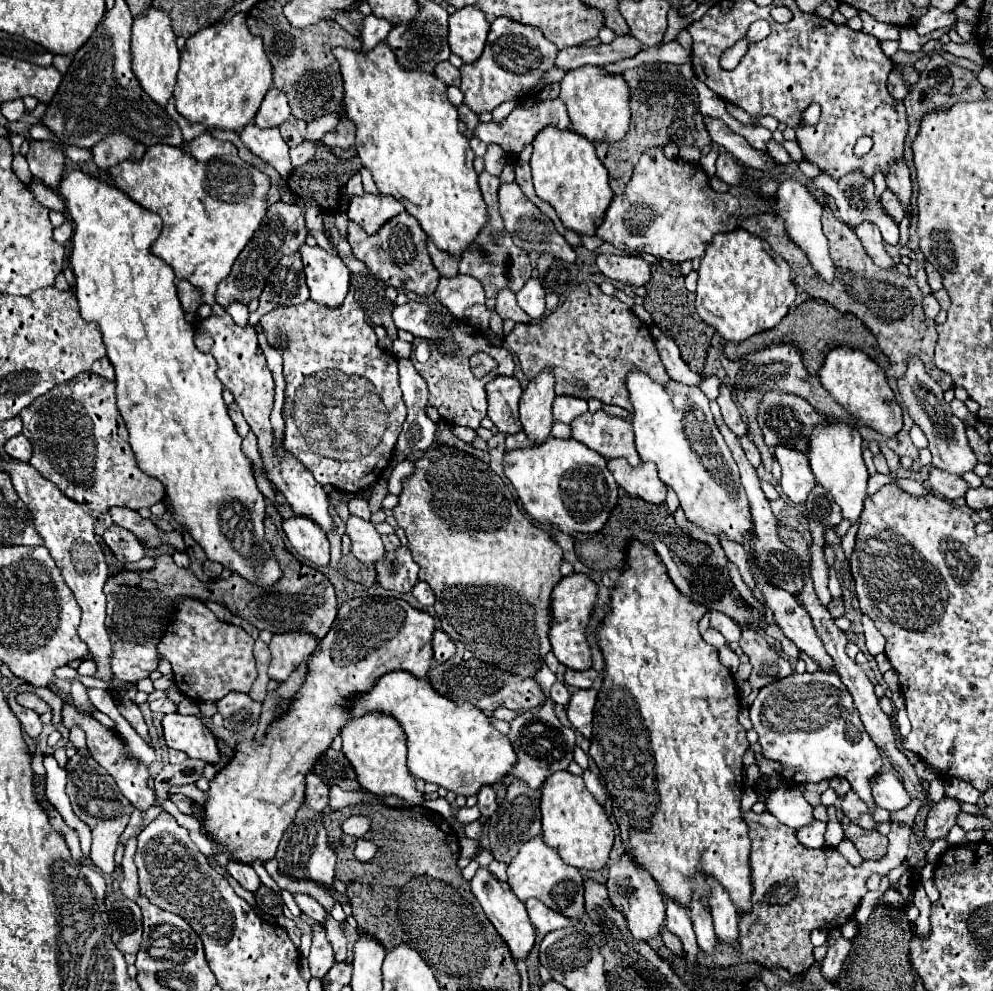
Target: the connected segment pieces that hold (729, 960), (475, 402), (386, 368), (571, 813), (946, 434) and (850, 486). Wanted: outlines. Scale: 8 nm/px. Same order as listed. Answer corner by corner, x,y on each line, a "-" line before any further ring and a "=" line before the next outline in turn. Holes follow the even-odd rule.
747,811
743,813
745,823
749,825
749,837
751,837
751,885
753,885
753,907
749,913
739,913
739,949
733,949
731,945
723,943
717,939
715,951
707,955
705,951
699,951
695,955
695,963
699,967
707,969
729,969
739,963
761,963
767,965
767,961
777,961
777,965
785,967
789,973
799,975
807,971
813,965
813,943
809,941
809,933
813,929
823,929
829,931
833,927
841,927
857,909
859,899
867,893
865,881
871,873
885,875
891,869
895,869
909,853
909,837
911,837
911,827
901,827
901,825
891,825
889,833
889,853
881,861
863,861
859,867
849,865
837,849
831,847
821,847
821,849
809,849
799,843
797,831
779,823
771,813
753,813
=
455,325
453,327
453,337
459,345
459,353
457,355
439,355
437,351
433,351
433,355
429,357
429,361
425,363
419,363
414,357
414,353
411,353
409,359
413,361
417,373
425,379
427,383
427,389
429,389
429,405
433,405
441,419
449,425
467,425
471,429
477,429
481,419
487,417
487,399
485,399
485,383
491,381
493,377
497,375
513,375
513,369
515,369
515,363
513,363
513,357
511,353
505,349
505,347
497,347
493,345
481,331
473,329
473,327
461,327
461,325
-
473,353
487,353
491,355
495,361
497,361
497,369
493,369
489,375
485,375
483,379
475,379
471,369
469,369
469,357
=
349,291
339,311
327,311
327,307
319,307
319,303
305,301
263,315
261,325
269,345
275,345
277,333
287,335
287,349
279,349
283,355
283,377
287,381
283,407
285,449
293,453
321,485
329,483
343,493
361,493
369,489
391,463
403,419
407,417
407,407
401,399
397,361
377,347
377,335
365,321
365,313
353,299
353,291
=
557,771
547,779
547,787
541,789
541,815
543,815
543,841
553,847
559,857
577,869
597,871
607,865
611,847
613,847
613,825
607,819
601,805
587,791
581,777
571,775
569,771
=
911,355
907,359
907,371
899,379
899,393
901,393
901,399
903,399
911,419
915,421
915,425
921,427
921,431
929,439
929,449
933,455
933,467
943,469
947,473
955,473
955,475
961,475
965,471
973,471
973,467
977,465
977,459
975,459
975,453
971,451
971,447
967,443
965,425
961,419
957,419
951,413
949,403
945,403
945,399
943,399
941,387
927,375
925,365
919,363
919,359
915,355
=
827,421
825,425
817,425
811,431
809,441
809,463
811,471
819,485
823,485
835,499
835,503
841,507
843,517
851,523
859,523
859,515
863,511
865,501
865,487
867,487
867,467
861,457
863,451
863,439
857,429
853,429
845,421

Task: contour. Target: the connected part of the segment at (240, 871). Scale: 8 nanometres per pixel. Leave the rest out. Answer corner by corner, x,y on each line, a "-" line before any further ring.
229,863
229,865
227,865
227,873
229,873
235,881
239,881
239,885
241,885
243,889
247,889
247,891
251,891
251,893
255,893
255,891
259,889
259,885
261,885
261,881
259,881
259,877
257,877
257,873
253,871
251,865

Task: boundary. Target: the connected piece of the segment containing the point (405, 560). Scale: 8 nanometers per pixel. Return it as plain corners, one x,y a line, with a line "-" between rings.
399,547
395,553
385,555
385,559
375,563
377,585
397,593
407,593
413,589
417,583
417,571
419,567
407,547

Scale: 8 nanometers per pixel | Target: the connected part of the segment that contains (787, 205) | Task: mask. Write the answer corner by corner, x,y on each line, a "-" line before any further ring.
789,179
789,185
781,183
781,187
777,191
777,201
771,205
775,207
775,213
785,219
785,227
789,231
789,237
803,249
803,253
807,255
807,259
811,261
815,271
825,281
831,281
831,277
835,277
835,265
831,263
831,257
829,257
827,237
821,231
821,207
815,201
815,197
811,195
811,191
807,189
807,185
803,185
797,179

